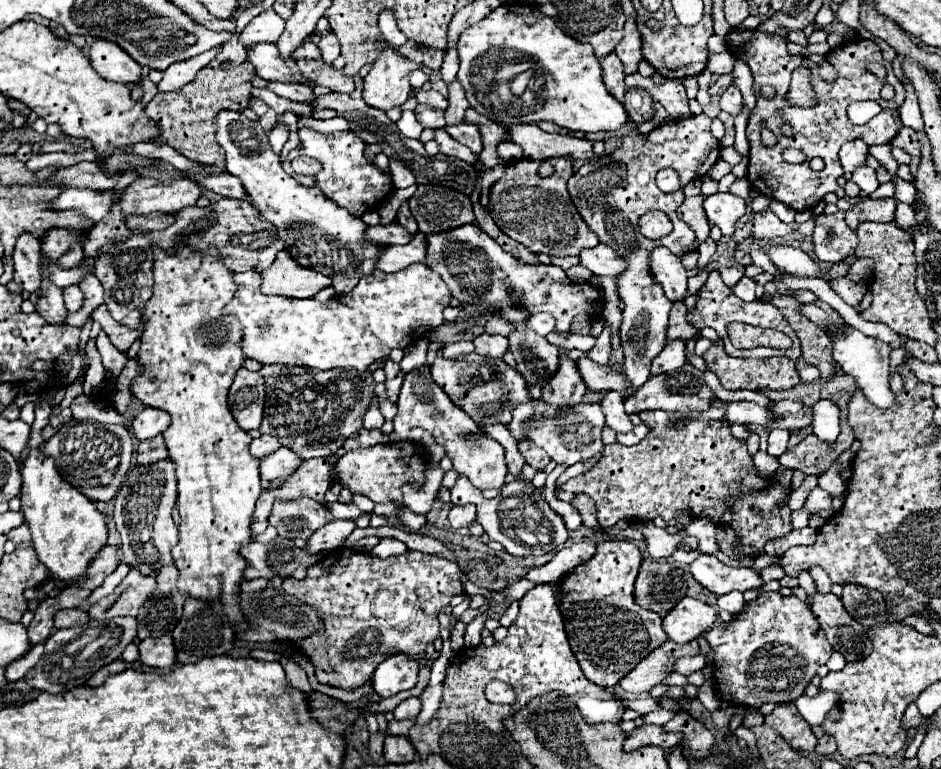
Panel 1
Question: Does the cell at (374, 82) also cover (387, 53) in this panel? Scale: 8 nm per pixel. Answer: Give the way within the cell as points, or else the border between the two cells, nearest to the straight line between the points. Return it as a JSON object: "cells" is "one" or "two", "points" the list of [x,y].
{"cells":"one","points":[[379,68]]}

